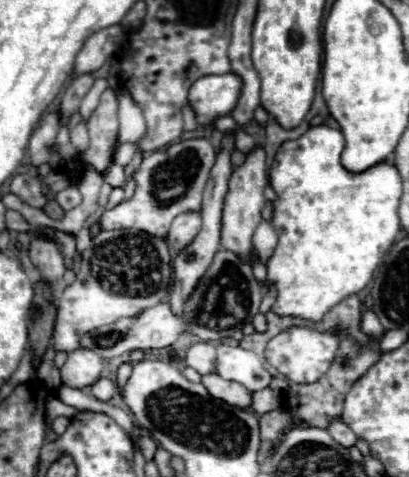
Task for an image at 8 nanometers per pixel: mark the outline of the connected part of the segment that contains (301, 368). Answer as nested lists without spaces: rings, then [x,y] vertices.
[[[296,326],[296,328],[288,328],[288,330],[280,332],[278,336],[274,336],[268,342],[266,360],[280,374],[284,374],[290,382],[310,384],[310,382],[316,382],[330,368],[336,348],[338,348],[338,342],[340,342],[338,332],[316,332],[316,330]]]

